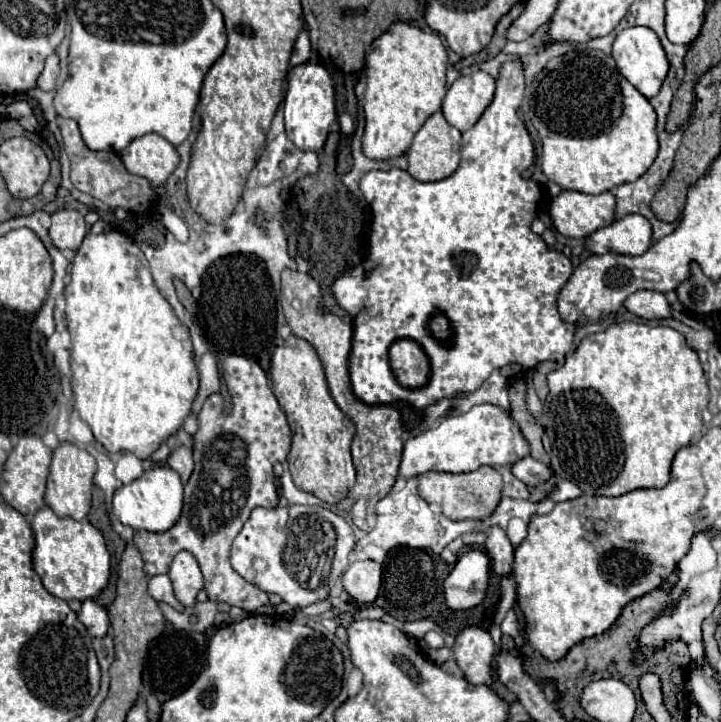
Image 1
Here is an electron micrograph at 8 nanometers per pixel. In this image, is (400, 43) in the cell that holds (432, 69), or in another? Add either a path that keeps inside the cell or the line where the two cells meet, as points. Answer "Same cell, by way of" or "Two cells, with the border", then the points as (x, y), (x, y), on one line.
Same cell, by way of (420, 53)

